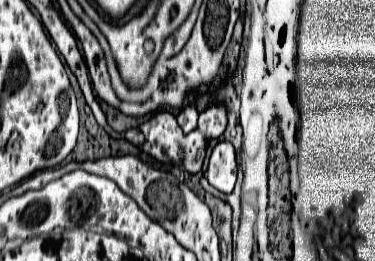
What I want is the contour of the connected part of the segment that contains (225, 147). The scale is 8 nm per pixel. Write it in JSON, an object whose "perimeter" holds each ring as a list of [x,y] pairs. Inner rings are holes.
{"perimeter":[[[219,141],[213,147],[205,177],[221,193],[233,191],[237,179],[237,161],[235,161],[235,149],[229,141]]]}

